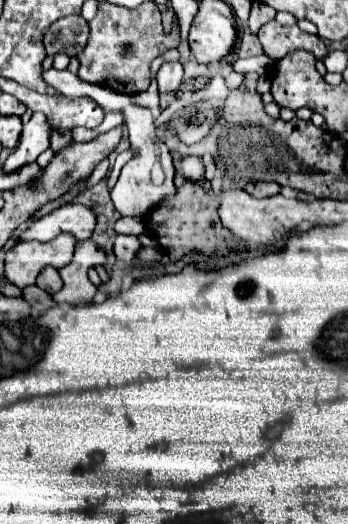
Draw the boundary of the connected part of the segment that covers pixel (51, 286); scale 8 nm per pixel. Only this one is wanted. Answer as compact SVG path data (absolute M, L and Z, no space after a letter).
M47 266L37 278L37 286L43 288L45 292L49 292L49 294L55 294L55 292L59 292L63 288L63 280L61 280L61 276L59 276L59 272L55 268Z

